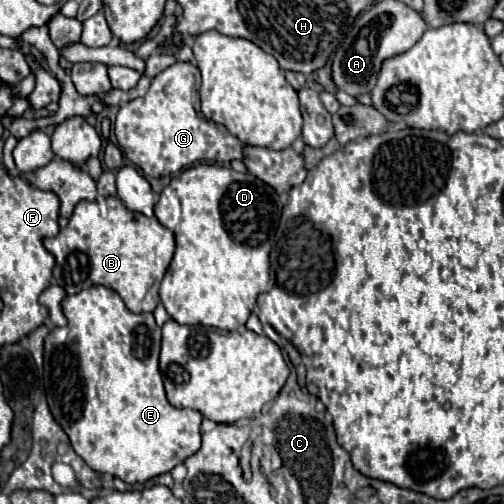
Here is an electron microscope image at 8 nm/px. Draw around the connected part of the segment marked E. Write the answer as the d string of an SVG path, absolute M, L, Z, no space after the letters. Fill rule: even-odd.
M89 287L77 295L65 297L63 301L63 313L67 317L67 327L55 327L47 339L45 339L45 373L43 373L43 381L45 381L45 393L47 393L47 403L51 407L51 413L55 417L55 421L63 427L63 431L69 435L71 445L75 449L75 453L97 473L109 473L113 477L119 477L121 481L133 485L133 483L145 483L157 475L169 473L175 465L183 463L189 455L193 455L193 451L201 449L201 421L203 415L199 411L193 409L177 409L173 407L167 397L165 397L165 389L163 389L163 381L161 381L161 371L159 371L159 347L161 347L161 327L155 325L153 313L131 313L123 299L109 287Z

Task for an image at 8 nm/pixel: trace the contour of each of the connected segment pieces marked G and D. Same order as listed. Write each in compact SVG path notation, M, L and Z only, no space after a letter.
M177 61L153 77L149 91L143 97L121 105L115 121L117 143L127 159L147 177L177 175L199 161L223 165L227 161L243 159L243 143L237 137L227 137L215 123L197 115L193 105L197 85L199 69L193 63Z
M197 165L172 178L160 194L154 214L171 229L176 242L175 257L159 289L159 299L169 317L181 325L207 325L225 331L243 327L255 307L257 295L273 287L269 255L281 215L279 195L253 175L237 173L231 167Z

